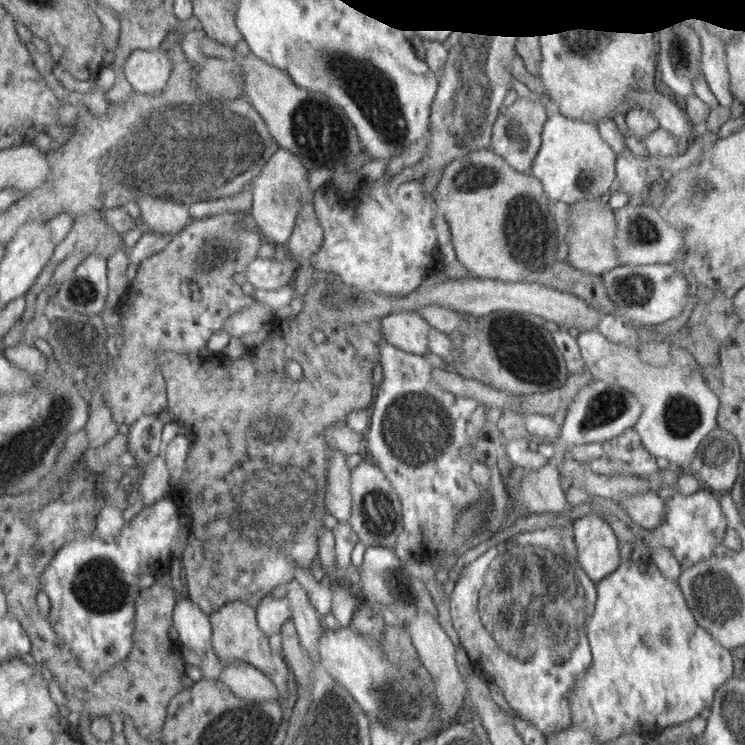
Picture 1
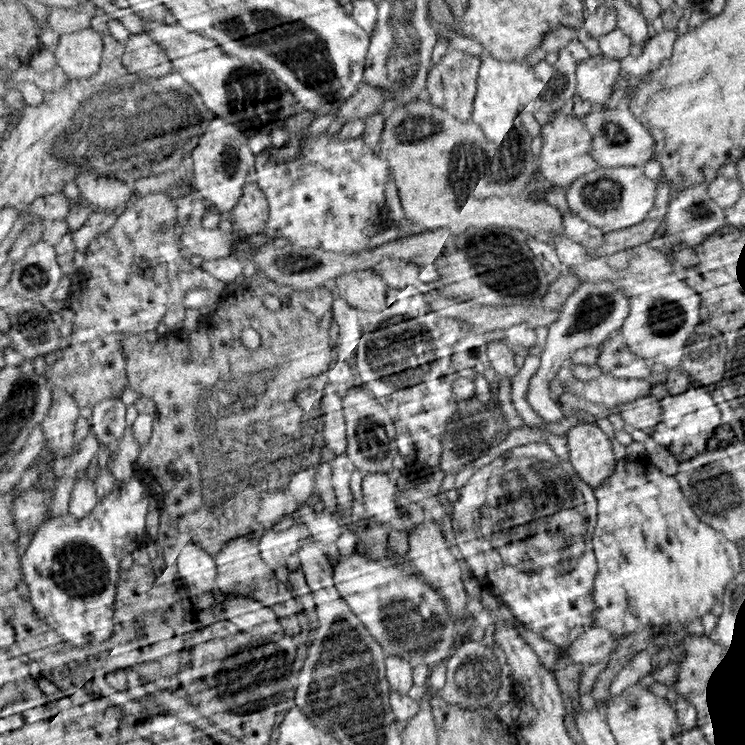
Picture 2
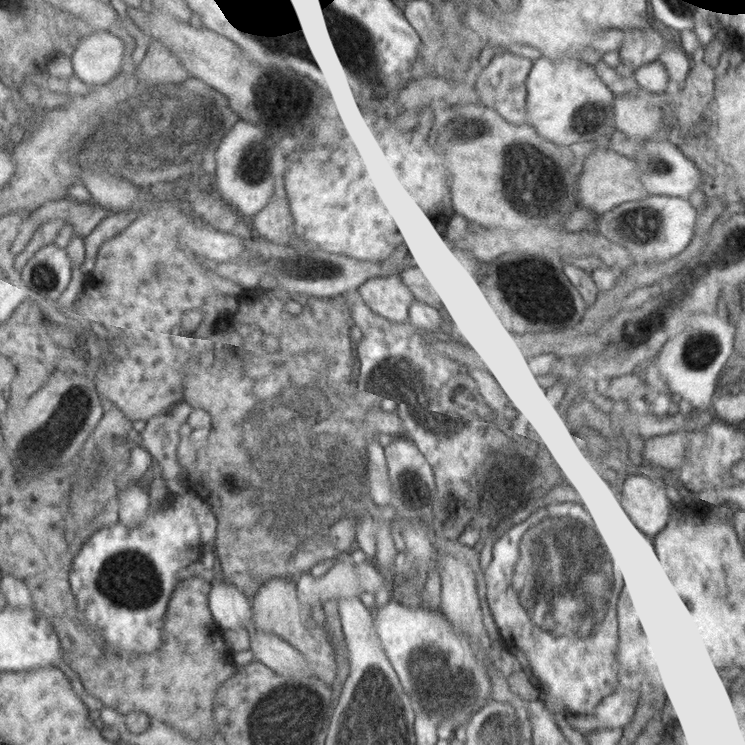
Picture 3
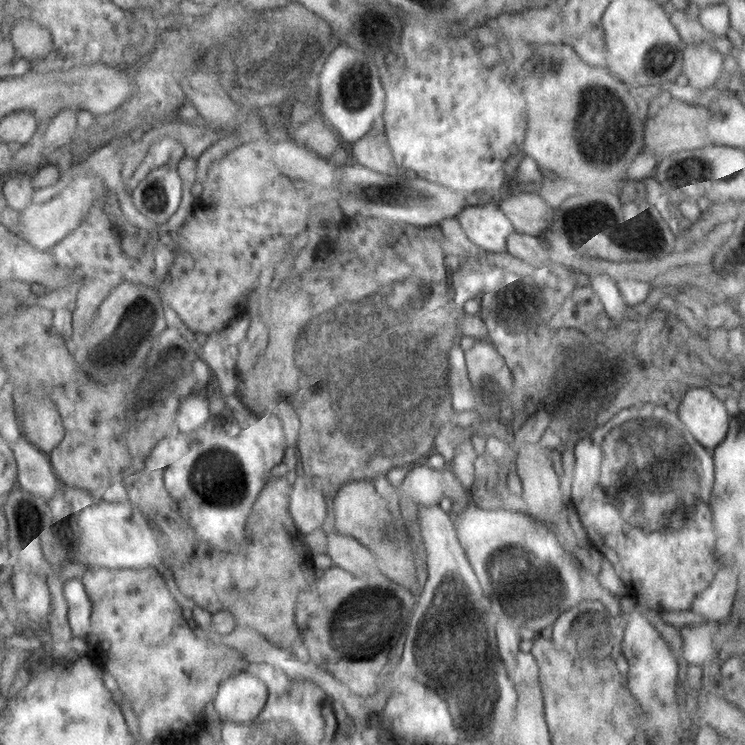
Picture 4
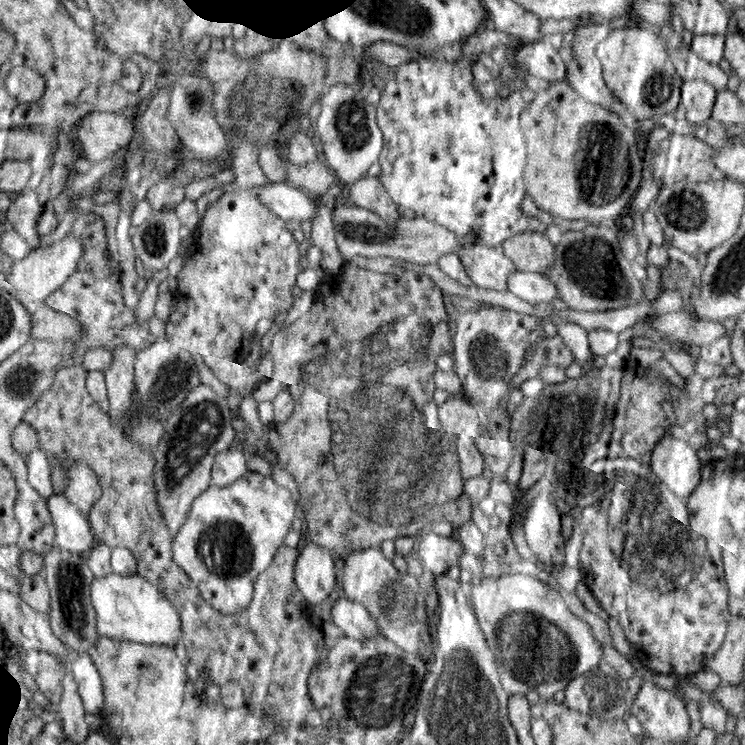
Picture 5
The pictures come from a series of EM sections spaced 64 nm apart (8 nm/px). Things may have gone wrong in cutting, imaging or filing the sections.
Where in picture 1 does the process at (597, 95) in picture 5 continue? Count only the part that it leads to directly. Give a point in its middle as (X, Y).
(517, 137)

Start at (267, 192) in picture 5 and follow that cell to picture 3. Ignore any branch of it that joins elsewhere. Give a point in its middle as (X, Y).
(206, 241)

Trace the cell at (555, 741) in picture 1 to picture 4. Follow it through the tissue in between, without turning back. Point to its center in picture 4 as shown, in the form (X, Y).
(715, 605)

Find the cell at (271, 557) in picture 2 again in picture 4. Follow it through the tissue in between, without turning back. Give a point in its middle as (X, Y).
(425, 487)

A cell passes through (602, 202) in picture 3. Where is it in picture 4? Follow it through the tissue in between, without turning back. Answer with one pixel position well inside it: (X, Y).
(678, 127)

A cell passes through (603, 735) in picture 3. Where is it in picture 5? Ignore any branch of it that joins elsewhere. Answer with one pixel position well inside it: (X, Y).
(713, 716)

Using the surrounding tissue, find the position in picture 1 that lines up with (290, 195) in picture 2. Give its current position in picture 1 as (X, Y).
(346, 231)

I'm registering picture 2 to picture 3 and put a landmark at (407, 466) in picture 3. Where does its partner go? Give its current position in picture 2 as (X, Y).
(365, 417)

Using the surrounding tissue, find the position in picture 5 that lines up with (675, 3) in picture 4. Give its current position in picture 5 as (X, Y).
(669, 36)

